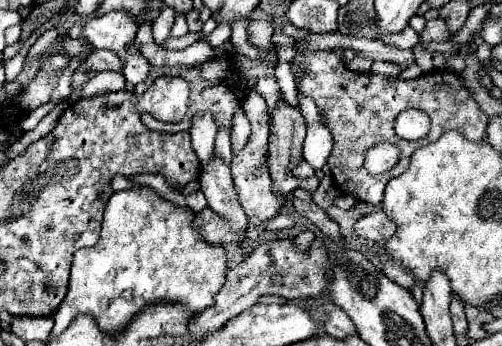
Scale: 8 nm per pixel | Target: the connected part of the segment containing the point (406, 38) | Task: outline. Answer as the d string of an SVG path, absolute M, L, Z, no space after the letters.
M407 26L401 33L386 35L382 39L385 43L389 42L389 45L399 47L400 49L414 49L419 42L419 35L410 26Z

